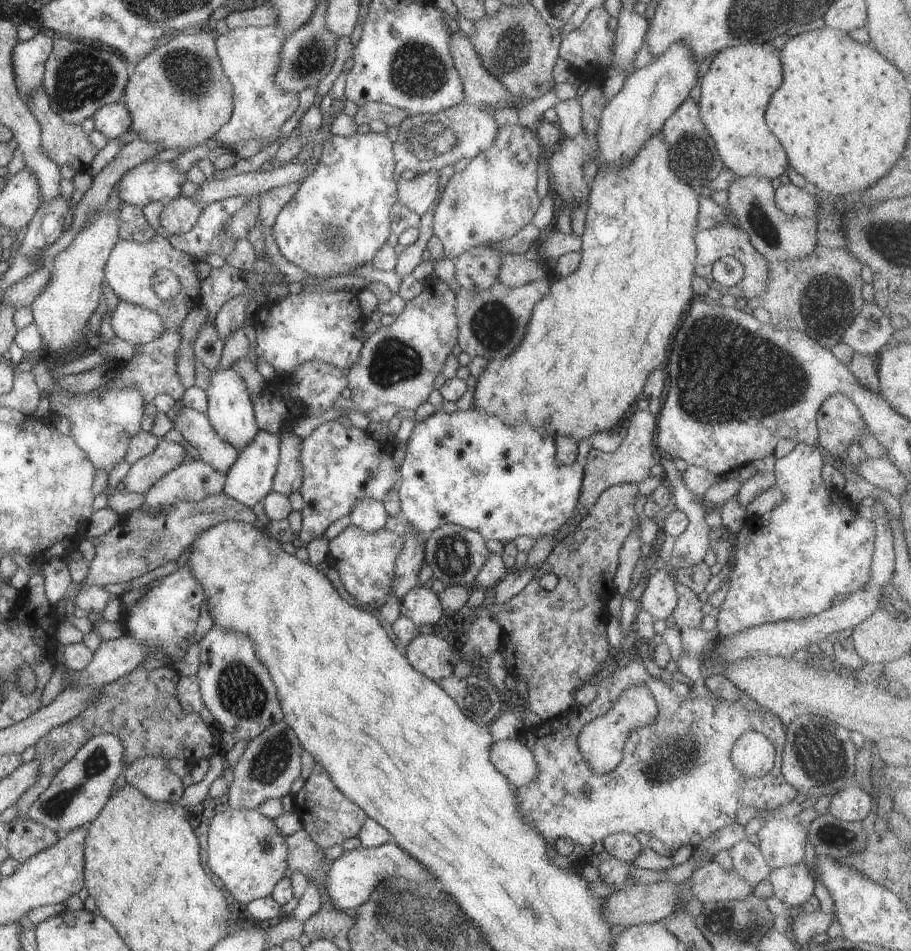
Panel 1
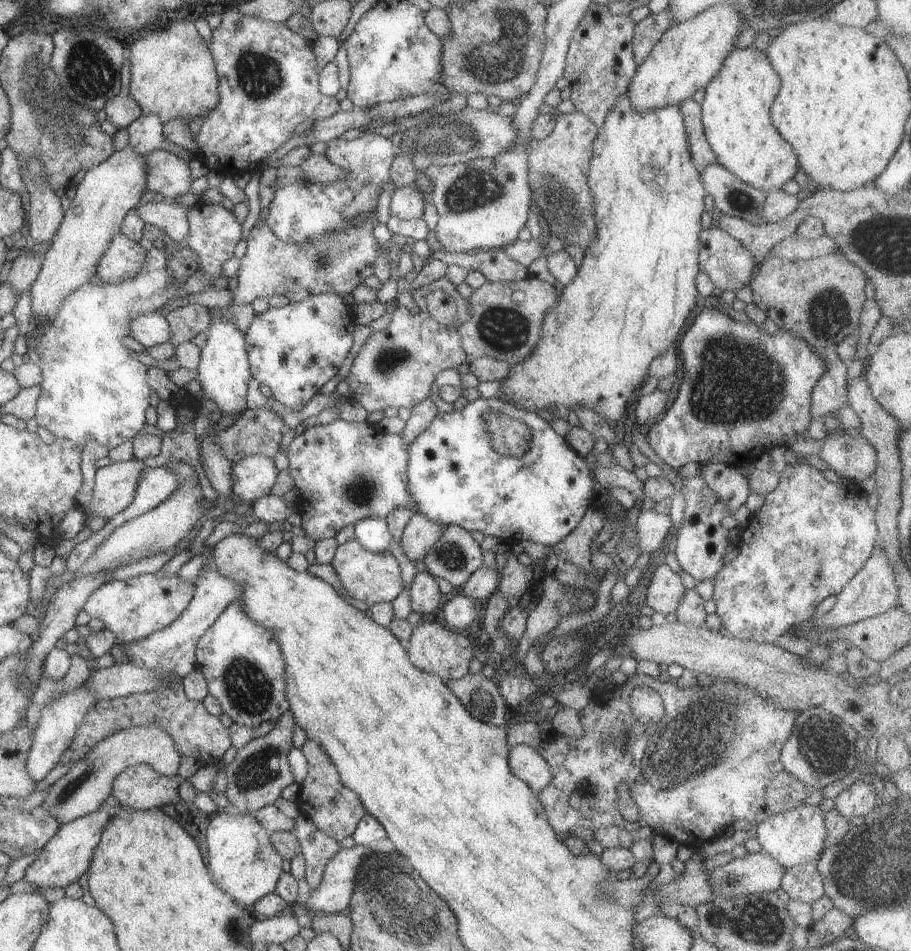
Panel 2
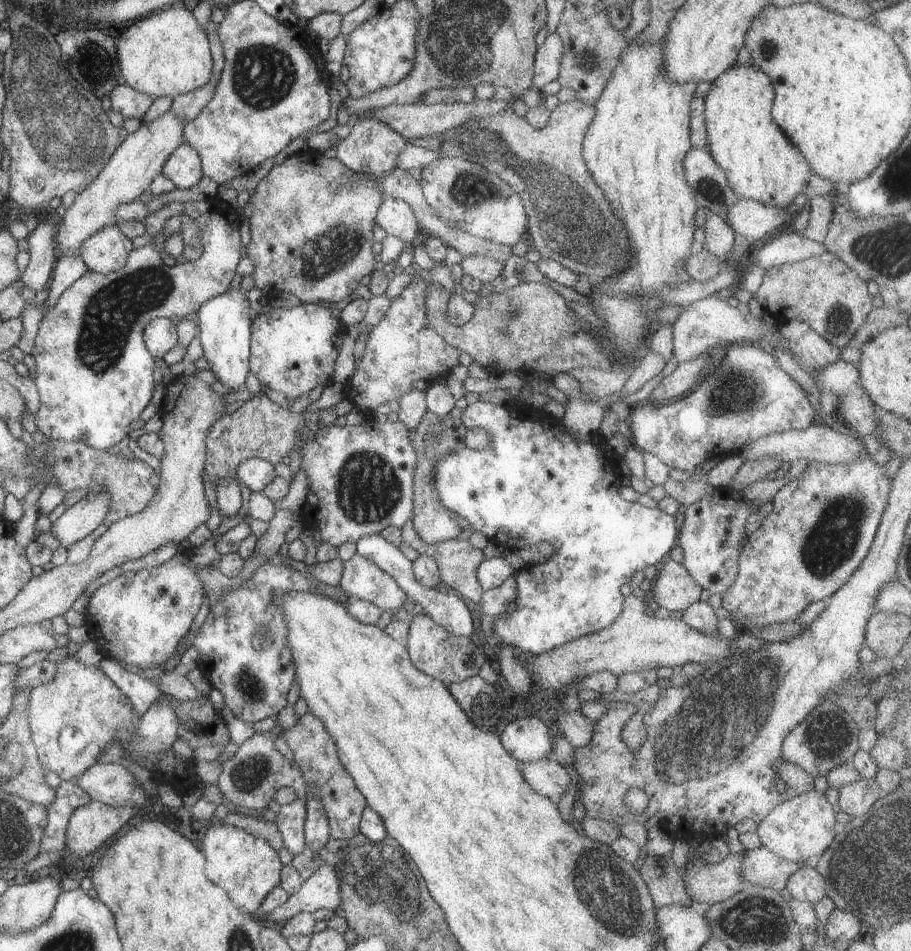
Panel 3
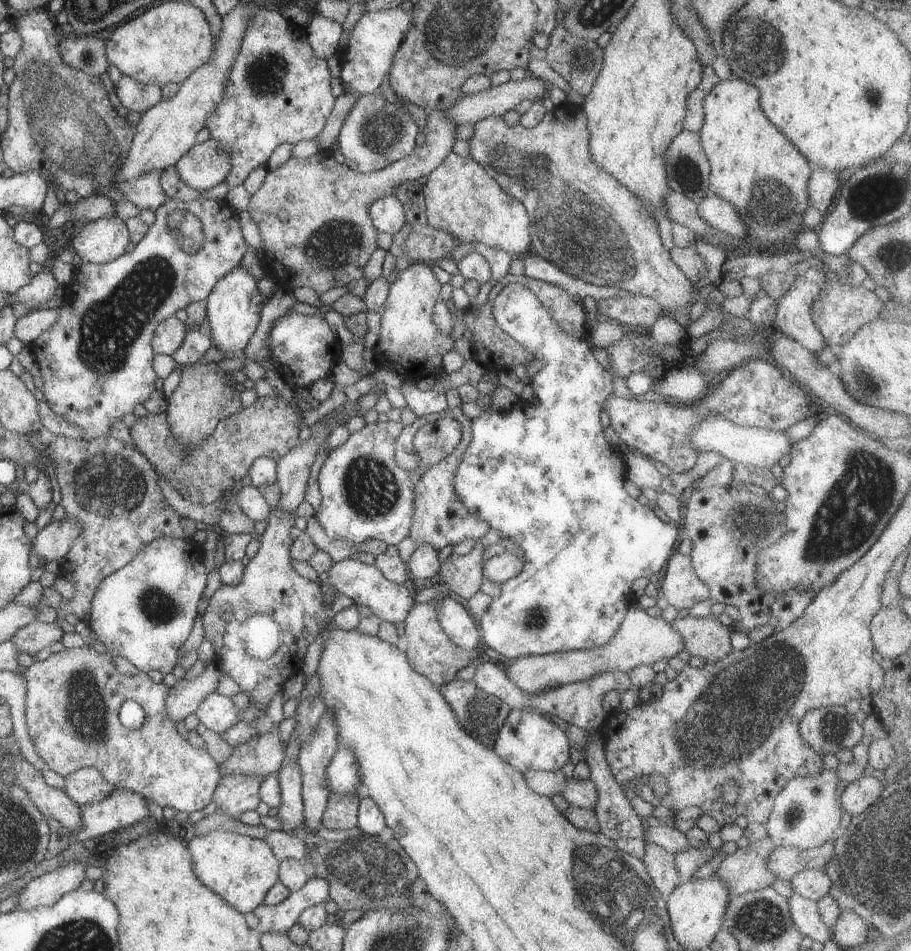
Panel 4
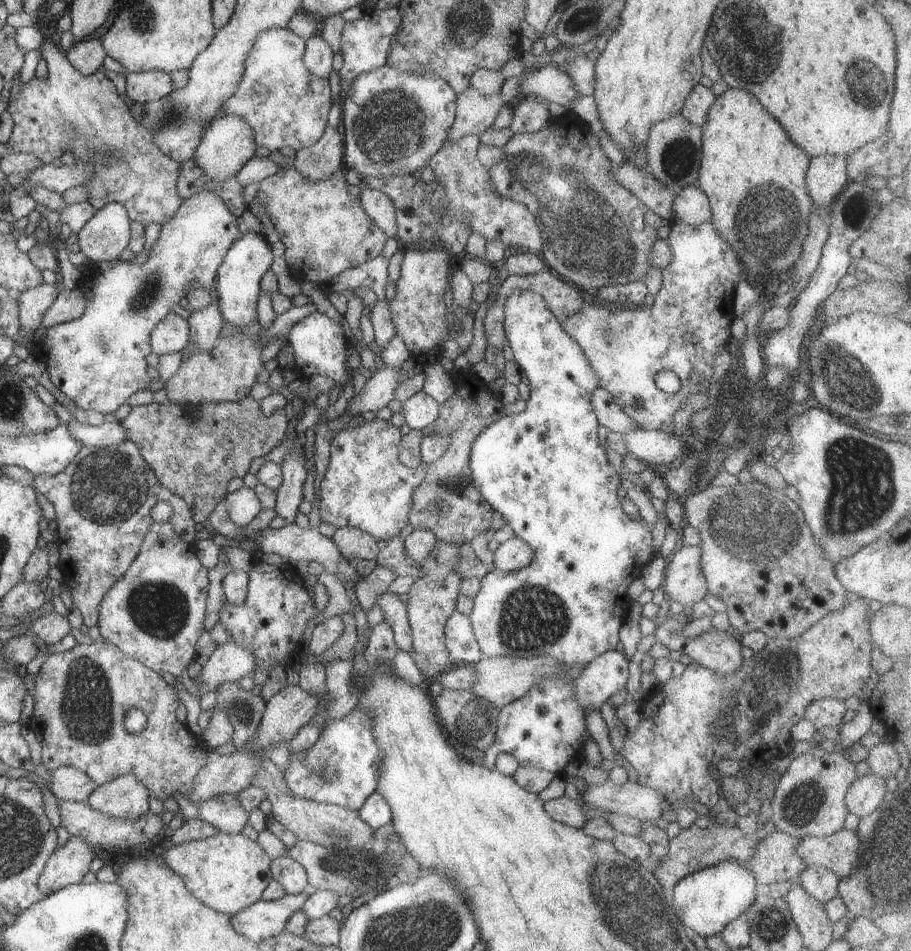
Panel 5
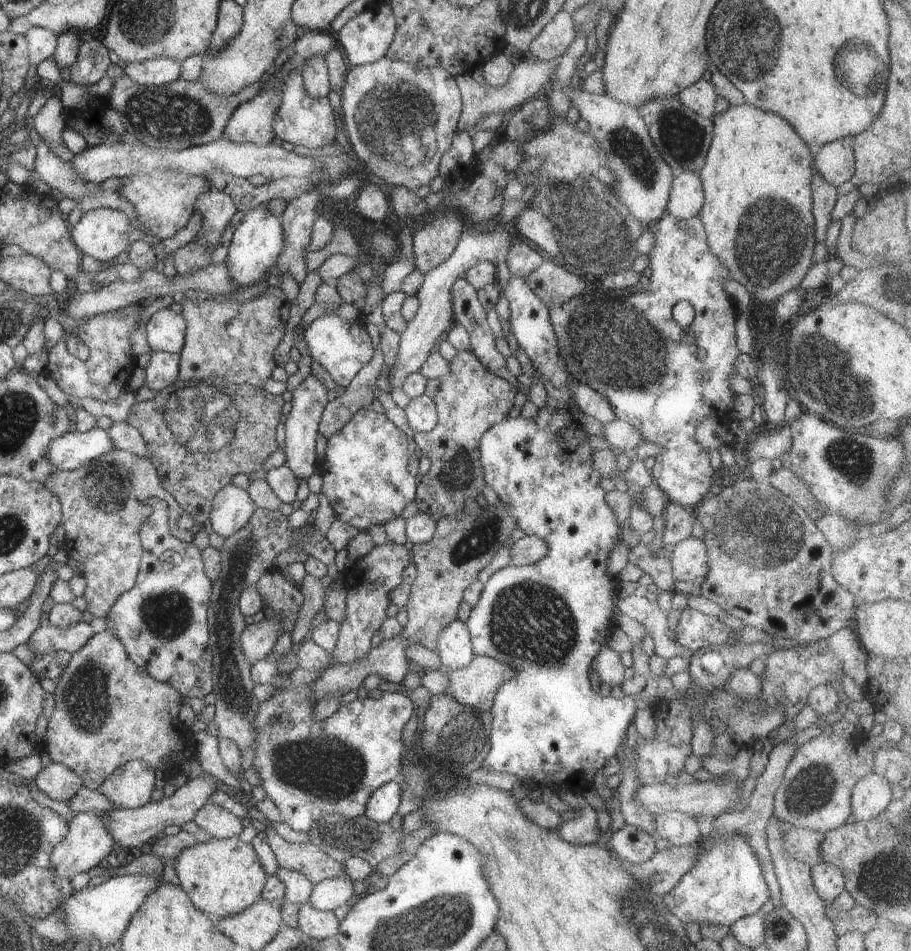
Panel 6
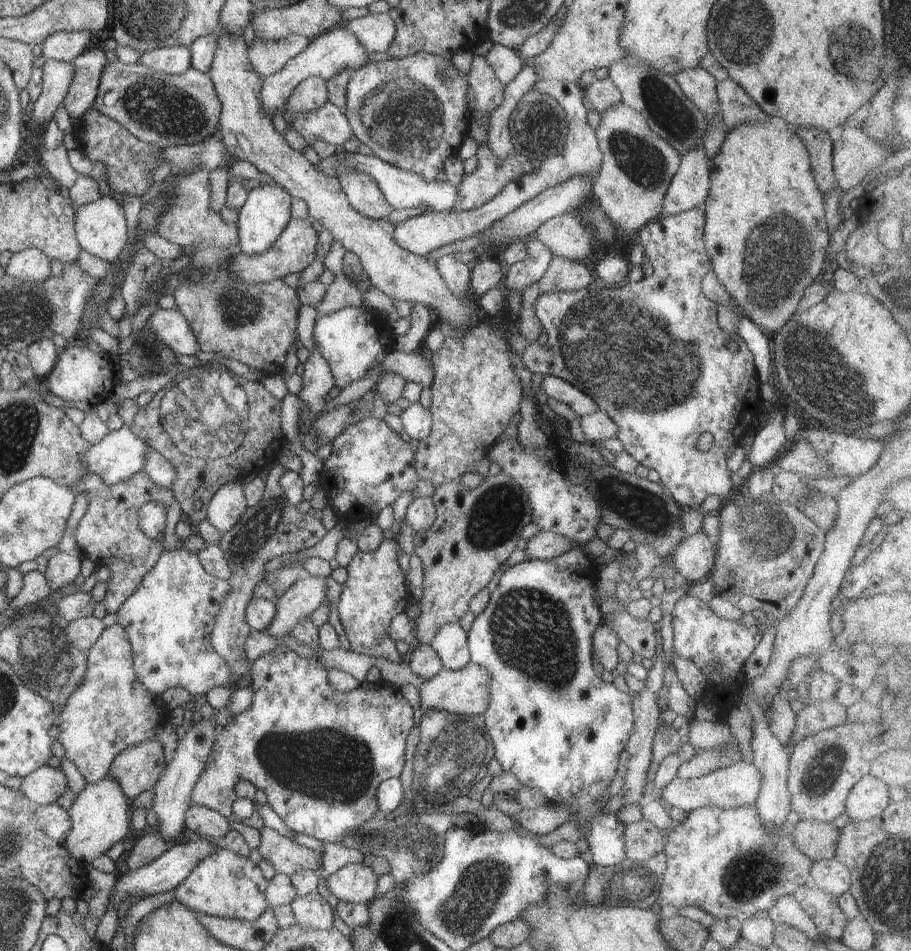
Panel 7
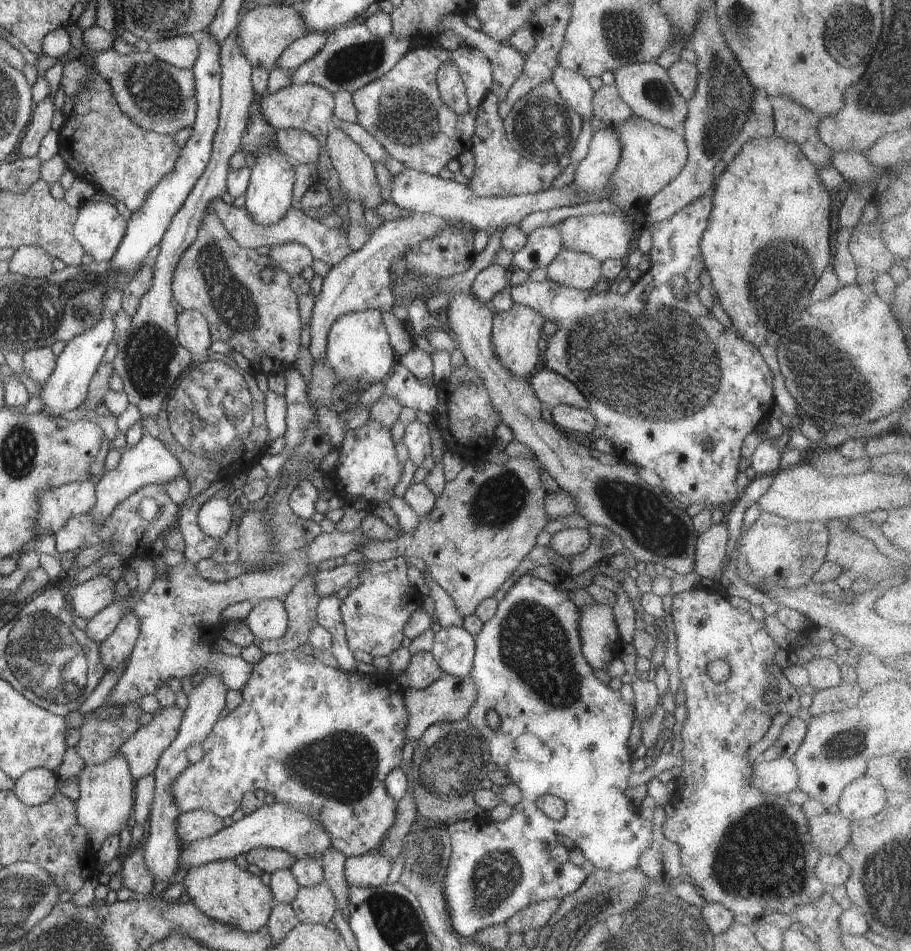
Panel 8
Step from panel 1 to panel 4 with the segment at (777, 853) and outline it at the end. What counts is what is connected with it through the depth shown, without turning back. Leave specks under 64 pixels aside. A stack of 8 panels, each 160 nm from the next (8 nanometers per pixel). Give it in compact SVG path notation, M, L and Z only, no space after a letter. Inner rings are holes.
M824 768L816 776L794 777L789 780L775 798L772 812L765 824L767 836L777 846L800 850L810 850L834 841L834 832L844 814L841 803L836 798L838 782L836 771Z

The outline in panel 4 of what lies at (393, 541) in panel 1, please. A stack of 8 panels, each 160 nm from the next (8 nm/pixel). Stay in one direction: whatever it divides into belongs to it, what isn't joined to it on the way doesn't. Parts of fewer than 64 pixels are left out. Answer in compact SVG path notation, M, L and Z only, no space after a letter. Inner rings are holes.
M351 558L333 563L328 571L326 584L335 592L341 592L344 596L352 598L356 605L371 608L382 621L393 623L404 621L416 603L412 597L414 592L409 584L389 581L375 564L370 565Z

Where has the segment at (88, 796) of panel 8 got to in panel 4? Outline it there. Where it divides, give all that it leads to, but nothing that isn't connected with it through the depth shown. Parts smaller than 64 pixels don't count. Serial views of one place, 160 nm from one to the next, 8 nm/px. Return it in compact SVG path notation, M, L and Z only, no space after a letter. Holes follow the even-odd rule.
M69 863L68 866L32 879L19 894L15 910L32 910L38 907L51 907L64 895L75 891L85 880L87 866L80 863Z

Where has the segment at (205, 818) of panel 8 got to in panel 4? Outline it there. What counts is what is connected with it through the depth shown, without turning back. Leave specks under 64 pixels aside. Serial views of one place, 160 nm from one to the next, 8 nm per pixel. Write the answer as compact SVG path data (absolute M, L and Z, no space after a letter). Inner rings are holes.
M252 773L222 774L213 794L219 812L238 818L246 810L256 810L261 801L258 789L263 781Z

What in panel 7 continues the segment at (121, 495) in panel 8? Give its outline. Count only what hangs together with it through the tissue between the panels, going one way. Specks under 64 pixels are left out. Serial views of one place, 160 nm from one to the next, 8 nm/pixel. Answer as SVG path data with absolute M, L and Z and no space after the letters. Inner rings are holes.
M125 423L117 431L91 445L83 454L90 473L99 474L109 485L131 479L143 471L145 454L150 446L138 438Z

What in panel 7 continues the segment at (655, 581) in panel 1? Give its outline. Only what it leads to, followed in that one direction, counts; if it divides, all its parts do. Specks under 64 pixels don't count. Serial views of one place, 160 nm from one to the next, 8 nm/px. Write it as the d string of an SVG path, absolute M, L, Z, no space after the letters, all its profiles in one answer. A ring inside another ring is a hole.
M701 530L692 536L685 536L670 554L678 574L684 576L690 584L708 578L715 558L714 542Z

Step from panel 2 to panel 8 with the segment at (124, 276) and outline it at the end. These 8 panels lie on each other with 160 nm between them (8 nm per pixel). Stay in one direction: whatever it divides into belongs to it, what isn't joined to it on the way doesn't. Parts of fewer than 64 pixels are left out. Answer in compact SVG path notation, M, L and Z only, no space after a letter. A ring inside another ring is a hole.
M86 201L79 209L75 236L94 261L109 262L119 244L126 238L126 218L106 201Z

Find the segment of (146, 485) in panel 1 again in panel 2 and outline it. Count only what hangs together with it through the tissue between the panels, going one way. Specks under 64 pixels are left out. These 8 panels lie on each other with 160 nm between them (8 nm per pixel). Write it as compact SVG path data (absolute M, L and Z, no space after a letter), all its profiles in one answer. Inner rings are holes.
M134 456L126 461L108 463L100 467L96 475L95 498L91 506L81 509L84 517L102 516L112 518L122 512L134 500L142 473L148 466Z

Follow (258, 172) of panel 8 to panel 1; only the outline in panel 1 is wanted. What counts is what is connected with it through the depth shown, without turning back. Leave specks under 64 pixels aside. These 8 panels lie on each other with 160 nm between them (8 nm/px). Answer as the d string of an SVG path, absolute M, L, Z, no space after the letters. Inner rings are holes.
M234 369L211 371L210 386L206 390L208 409L206 416L212 423L212 428L222 440L231 444L240 454L245 448L253 443L255 436L259 433L255 421L251 394L244 379Z

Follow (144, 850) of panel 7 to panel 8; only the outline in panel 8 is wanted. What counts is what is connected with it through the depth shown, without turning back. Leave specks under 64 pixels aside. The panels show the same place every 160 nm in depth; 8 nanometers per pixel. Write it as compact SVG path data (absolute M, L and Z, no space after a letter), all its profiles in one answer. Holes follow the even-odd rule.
M138 844L121 862L123 886L134 891L140 898L146 898L152 891L155 876L145 862L143 846Z

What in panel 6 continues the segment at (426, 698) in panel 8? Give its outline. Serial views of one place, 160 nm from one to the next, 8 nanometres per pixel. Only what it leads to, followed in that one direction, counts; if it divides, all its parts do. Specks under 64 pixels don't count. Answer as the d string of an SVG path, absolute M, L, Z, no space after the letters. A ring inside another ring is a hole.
M475 655L470 665L448 670L451 683L446 693L463 705L489 711L497 690L516 675L517 670L509 664Z

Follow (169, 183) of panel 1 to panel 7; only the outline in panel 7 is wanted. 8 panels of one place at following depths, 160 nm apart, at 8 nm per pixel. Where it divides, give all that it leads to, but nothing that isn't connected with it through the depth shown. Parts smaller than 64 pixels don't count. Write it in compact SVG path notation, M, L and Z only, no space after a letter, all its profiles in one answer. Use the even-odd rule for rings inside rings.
M343 24L333 29L328 29L319 37L311 39L308 46L300 54L288 60L278 72L262 78L260 100L263 111L270 118L275 114L284 115L287 110L288 99L294 92L294 89L299 85L299 82L306 80L309 76L319 76L327 82L331 76L334 76L346 67L352 67L354 72L363 64L370 63L366 61L368 54L357 40L357 36L348 32Z

